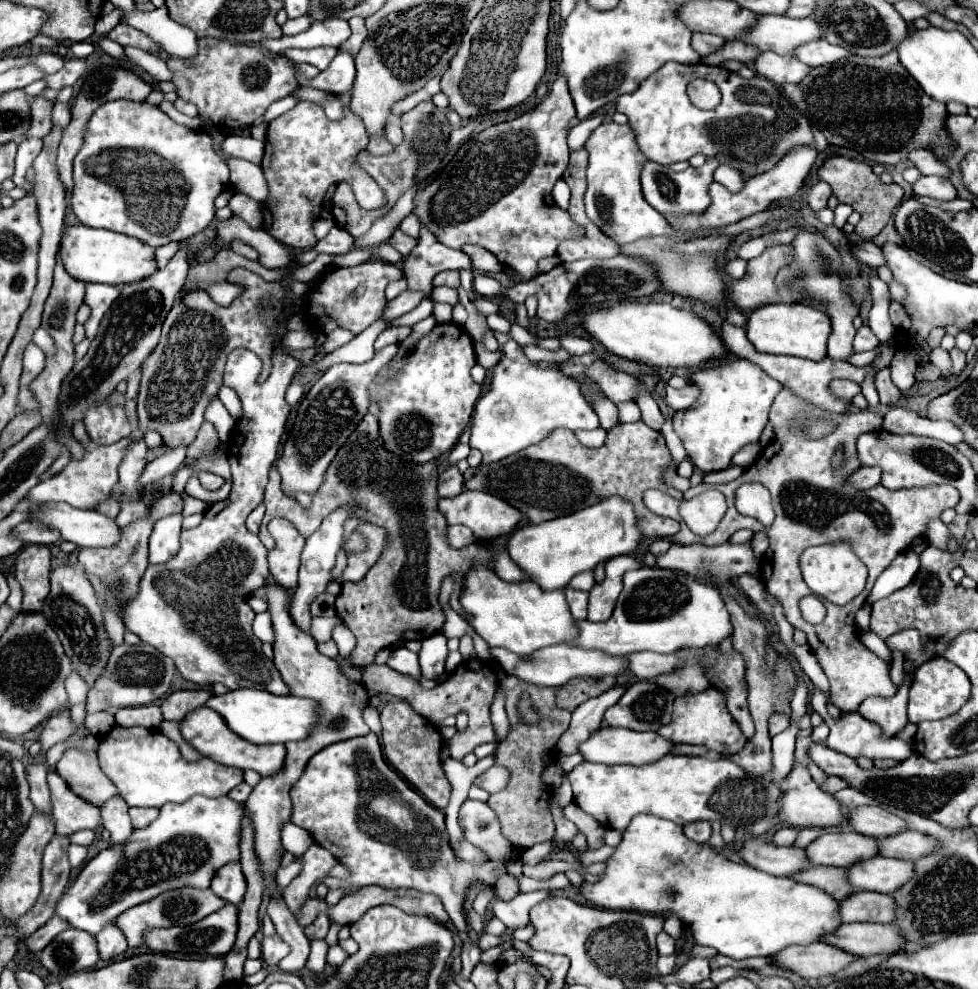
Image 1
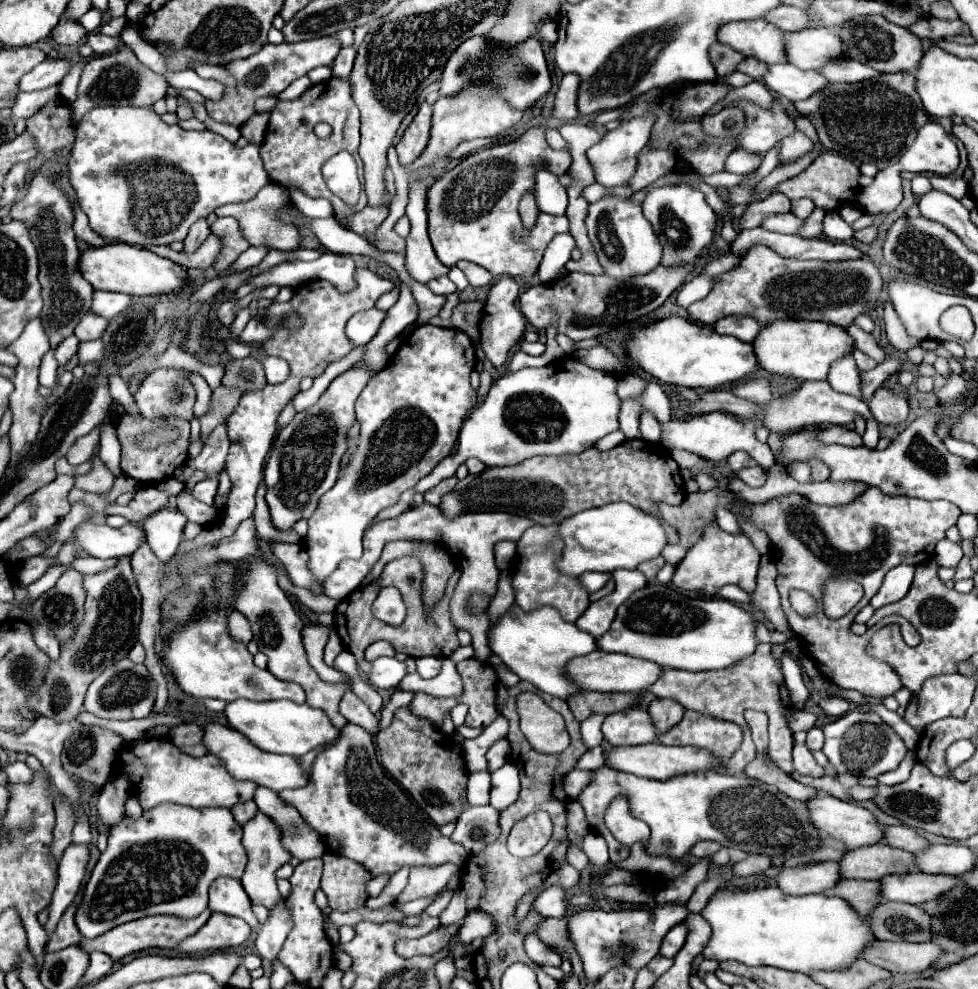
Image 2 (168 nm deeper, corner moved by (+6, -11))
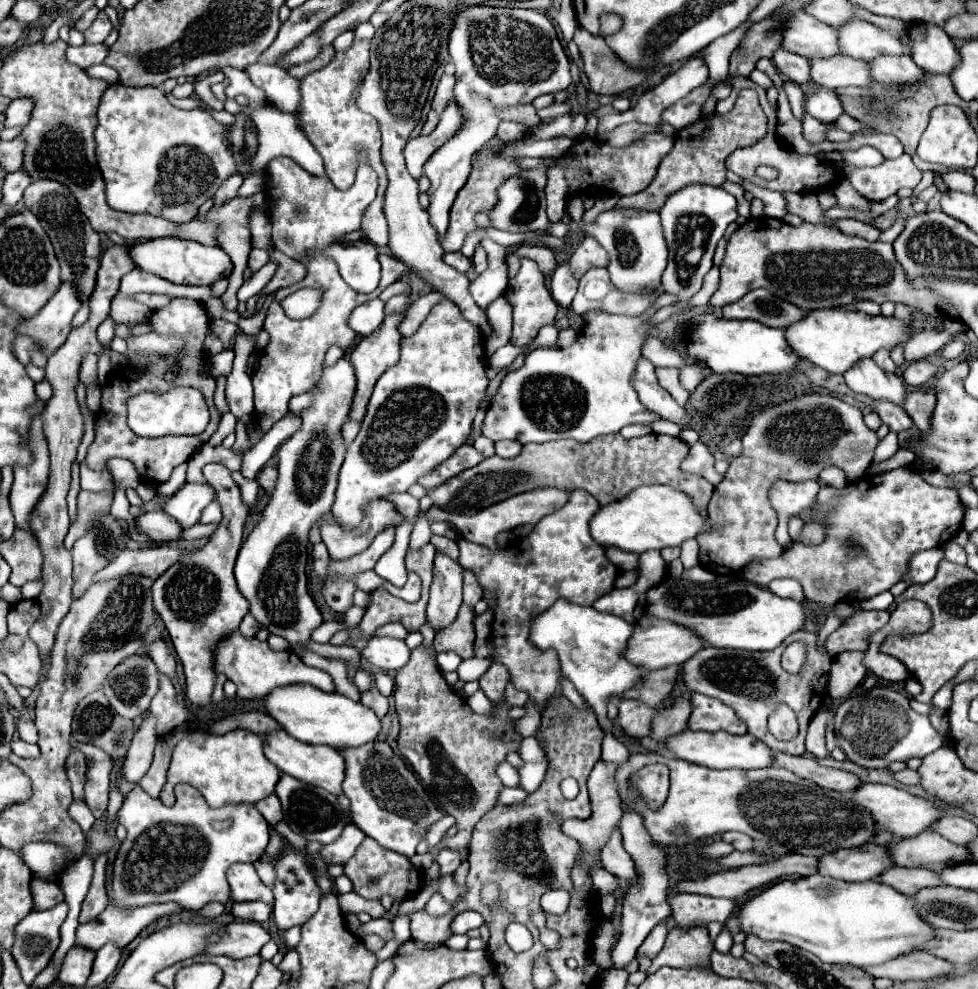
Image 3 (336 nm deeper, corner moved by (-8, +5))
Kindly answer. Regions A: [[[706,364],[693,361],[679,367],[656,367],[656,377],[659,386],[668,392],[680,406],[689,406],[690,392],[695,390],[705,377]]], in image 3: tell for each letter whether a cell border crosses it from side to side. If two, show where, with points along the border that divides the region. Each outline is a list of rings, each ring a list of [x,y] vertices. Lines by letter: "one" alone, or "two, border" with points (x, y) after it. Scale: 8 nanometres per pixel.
A: two, border (678, 369), (678, 381), (689, 393)

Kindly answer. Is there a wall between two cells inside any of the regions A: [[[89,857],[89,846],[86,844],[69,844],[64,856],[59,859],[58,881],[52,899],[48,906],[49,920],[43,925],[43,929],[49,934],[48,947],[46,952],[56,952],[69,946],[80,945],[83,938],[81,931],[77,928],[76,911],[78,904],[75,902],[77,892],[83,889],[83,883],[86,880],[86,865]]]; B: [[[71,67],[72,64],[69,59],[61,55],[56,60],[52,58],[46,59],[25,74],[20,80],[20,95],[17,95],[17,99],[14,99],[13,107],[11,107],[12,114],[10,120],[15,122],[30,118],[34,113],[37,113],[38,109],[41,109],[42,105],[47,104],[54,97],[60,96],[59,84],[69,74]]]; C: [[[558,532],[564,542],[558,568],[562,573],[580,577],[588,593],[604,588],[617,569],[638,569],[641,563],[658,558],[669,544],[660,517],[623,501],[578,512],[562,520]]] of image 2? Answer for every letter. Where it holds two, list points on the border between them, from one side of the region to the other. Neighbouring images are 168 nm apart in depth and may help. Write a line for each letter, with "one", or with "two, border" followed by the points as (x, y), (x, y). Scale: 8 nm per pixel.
A: two, border (74, 902), (64, 910), (56, 927), (49, 934)
B: two, border (58, 85), (39, 89), (20, 92)
C: two, border (611, 573), (609, 571), (588, 570), (579, 576)

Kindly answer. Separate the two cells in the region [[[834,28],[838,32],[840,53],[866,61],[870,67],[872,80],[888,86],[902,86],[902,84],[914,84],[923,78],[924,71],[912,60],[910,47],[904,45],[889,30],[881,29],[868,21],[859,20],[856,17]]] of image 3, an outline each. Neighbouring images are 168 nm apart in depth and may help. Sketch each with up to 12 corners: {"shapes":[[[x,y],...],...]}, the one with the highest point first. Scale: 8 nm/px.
{"shapes":[[[856,17],[835,26],[841,54],[910,55],[889,30]],[[882,55],[866,63],[872,80],[914,84],[924,71],[910,55]]]}

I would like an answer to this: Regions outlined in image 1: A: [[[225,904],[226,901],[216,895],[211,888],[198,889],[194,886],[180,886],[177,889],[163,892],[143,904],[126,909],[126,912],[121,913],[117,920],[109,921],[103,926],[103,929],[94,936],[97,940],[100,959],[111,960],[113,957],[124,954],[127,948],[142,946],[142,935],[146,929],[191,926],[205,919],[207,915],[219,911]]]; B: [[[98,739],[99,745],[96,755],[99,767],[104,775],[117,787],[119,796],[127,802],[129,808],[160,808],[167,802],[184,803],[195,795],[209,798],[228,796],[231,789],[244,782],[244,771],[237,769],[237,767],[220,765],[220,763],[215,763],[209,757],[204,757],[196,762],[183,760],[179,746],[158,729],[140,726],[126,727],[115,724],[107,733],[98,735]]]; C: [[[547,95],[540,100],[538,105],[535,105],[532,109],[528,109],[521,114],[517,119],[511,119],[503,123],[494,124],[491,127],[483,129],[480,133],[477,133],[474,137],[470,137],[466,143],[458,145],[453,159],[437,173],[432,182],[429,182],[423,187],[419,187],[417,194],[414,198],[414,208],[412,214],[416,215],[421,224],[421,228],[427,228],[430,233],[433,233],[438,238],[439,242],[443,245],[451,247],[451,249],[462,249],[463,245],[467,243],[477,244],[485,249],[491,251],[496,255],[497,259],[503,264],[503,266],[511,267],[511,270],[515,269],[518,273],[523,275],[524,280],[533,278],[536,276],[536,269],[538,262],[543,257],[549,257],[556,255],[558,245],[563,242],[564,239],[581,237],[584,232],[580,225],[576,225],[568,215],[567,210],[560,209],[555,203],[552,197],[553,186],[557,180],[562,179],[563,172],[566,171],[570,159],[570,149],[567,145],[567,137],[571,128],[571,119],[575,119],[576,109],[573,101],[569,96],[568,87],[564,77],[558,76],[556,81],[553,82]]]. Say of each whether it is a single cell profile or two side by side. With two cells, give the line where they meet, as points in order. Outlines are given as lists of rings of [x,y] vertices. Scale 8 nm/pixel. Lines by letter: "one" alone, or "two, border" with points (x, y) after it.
A: two, border (116, 920), (116, 924), (124, 934), (129, 947)
B: one
C: one

